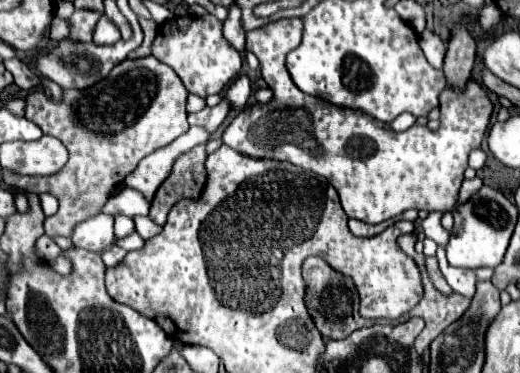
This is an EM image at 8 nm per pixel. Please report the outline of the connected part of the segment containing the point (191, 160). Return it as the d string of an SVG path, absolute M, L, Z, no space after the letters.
M197 145L189 153L183 153L183 157L175 159L175 165L169 177L161 183L151 203L149 217L157 225L165 225L167 213L177 201L185 197L193 197L193 191L199 191L199 193L203 191L203 185L207 179L207 171L203 167L205 159L207 159L205 145Z

